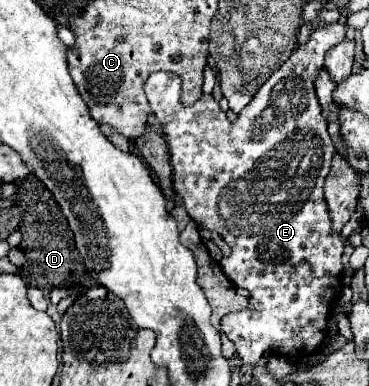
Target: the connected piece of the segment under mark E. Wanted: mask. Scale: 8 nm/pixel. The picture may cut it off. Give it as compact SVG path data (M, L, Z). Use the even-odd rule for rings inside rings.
M336 23L314 31L308 43L298 47L256 91L234 123L228 121L212 95L202 95L194 105L184 105L180 101L180 77L174 73L152 73L144 85L152 113L160 121L168 141L174 191L182 197L188 217L196 225L218 233L228 243L232 255L222 259L220 267L236 287L244 287L250 293L250 307L246 311L222 319L222 331L236 345L238 357L250 365L256 365L266 351L280 355L314 353L324 339L328 311L340 293L342 249L348 241L342 241L332 231L322 195L334 145L314 93L314 79L322 69L326 51L344 39L347 28L346 24Z

